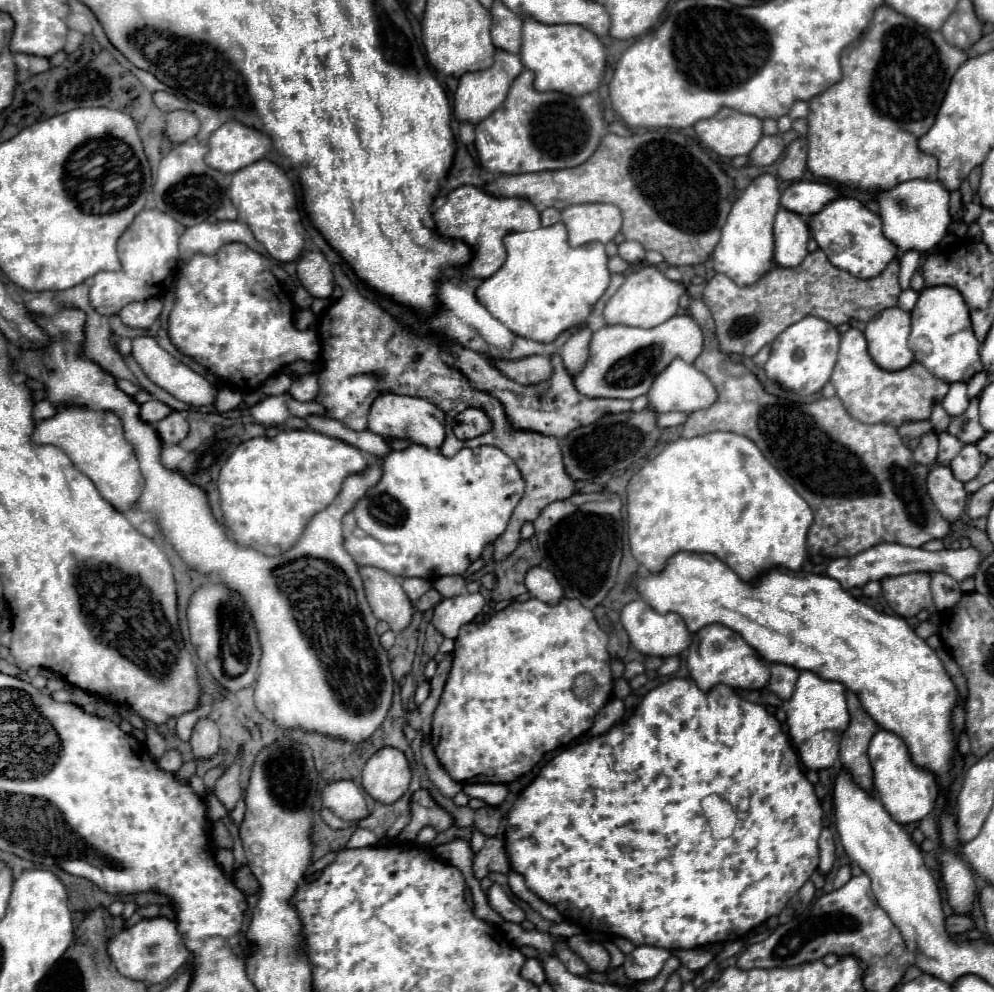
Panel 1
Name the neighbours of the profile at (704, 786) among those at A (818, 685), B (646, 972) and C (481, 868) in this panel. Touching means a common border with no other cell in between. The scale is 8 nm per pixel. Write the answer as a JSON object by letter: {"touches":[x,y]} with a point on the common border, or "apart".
{"A":{"touches":[796,752]},"B":{"touches":[656,946]},"C":{"touches":[506,853]}}

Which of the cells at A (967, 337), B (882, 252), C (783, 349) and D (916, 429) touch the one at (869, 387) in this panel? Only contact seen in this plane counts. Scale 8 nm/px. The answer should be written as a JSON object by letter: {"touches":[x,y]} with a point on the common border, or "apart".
{"A":{"touches":[931,372]},"B":"apart","C":{"touches":[836,357]},"D":{"touches":[913,421]}}

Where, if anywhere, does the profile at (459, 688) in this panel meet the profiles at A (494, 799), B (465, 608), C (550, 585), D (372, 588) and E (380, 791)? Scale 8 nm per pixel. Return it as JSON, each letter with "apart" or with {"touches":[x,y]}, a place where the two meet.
{"A":{"touches":[486,782]},"B":{"touches":[461,628]},"C":{"touches":[545,601]},"D":"apart","E":"apart"}

